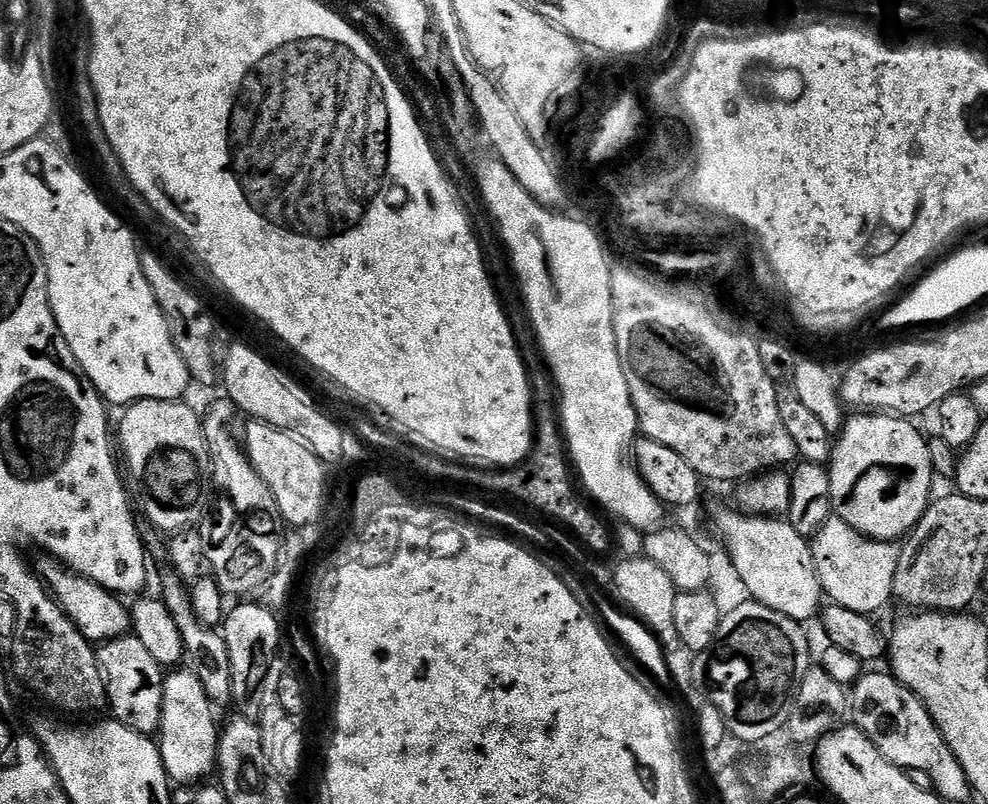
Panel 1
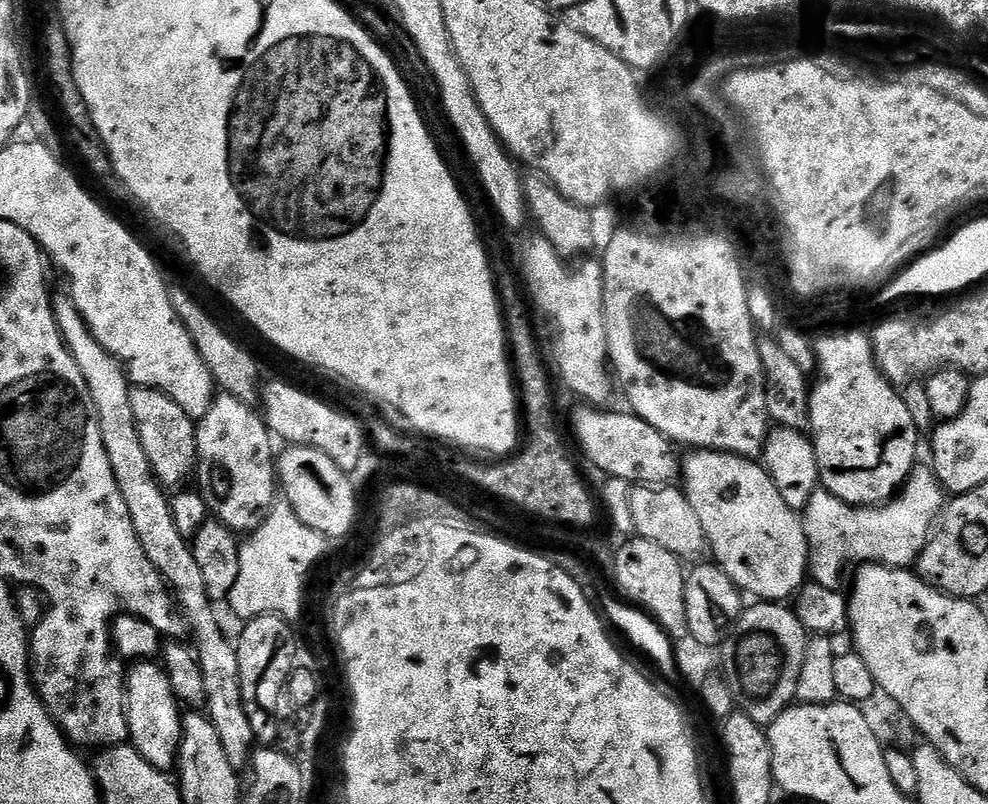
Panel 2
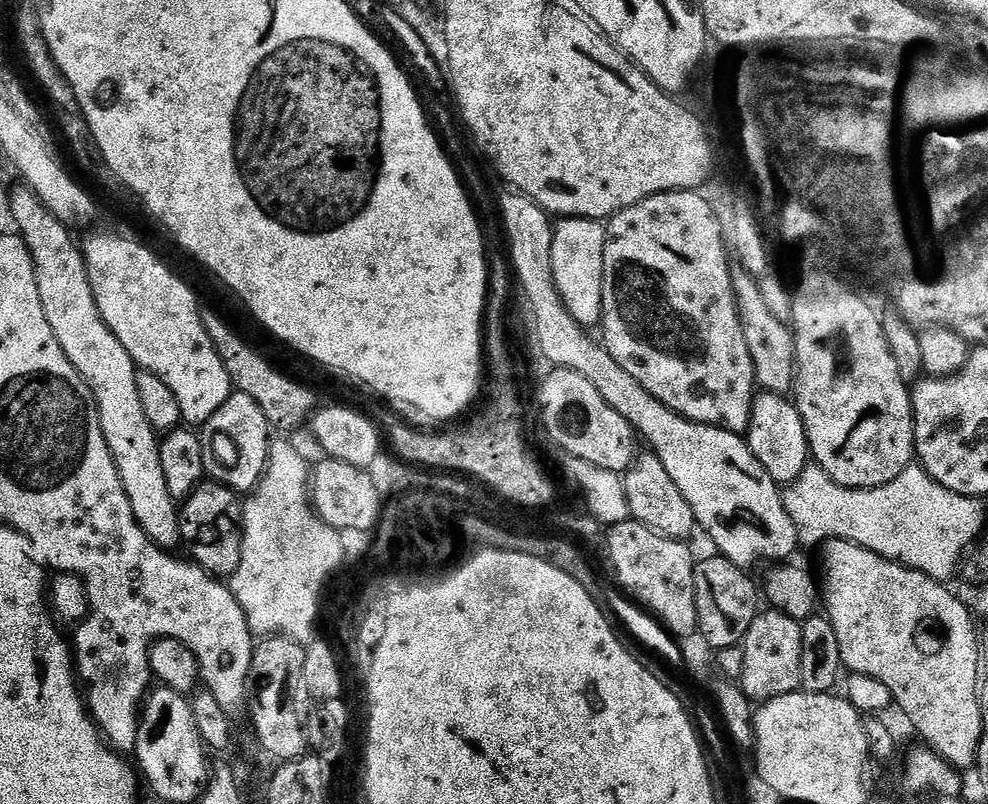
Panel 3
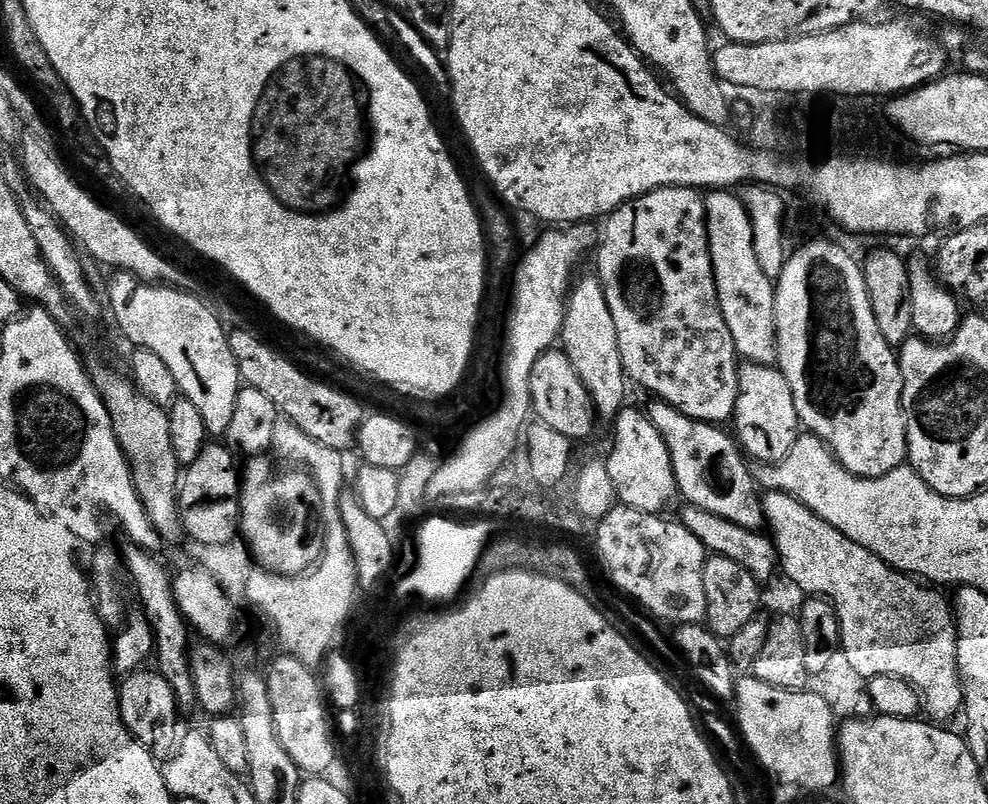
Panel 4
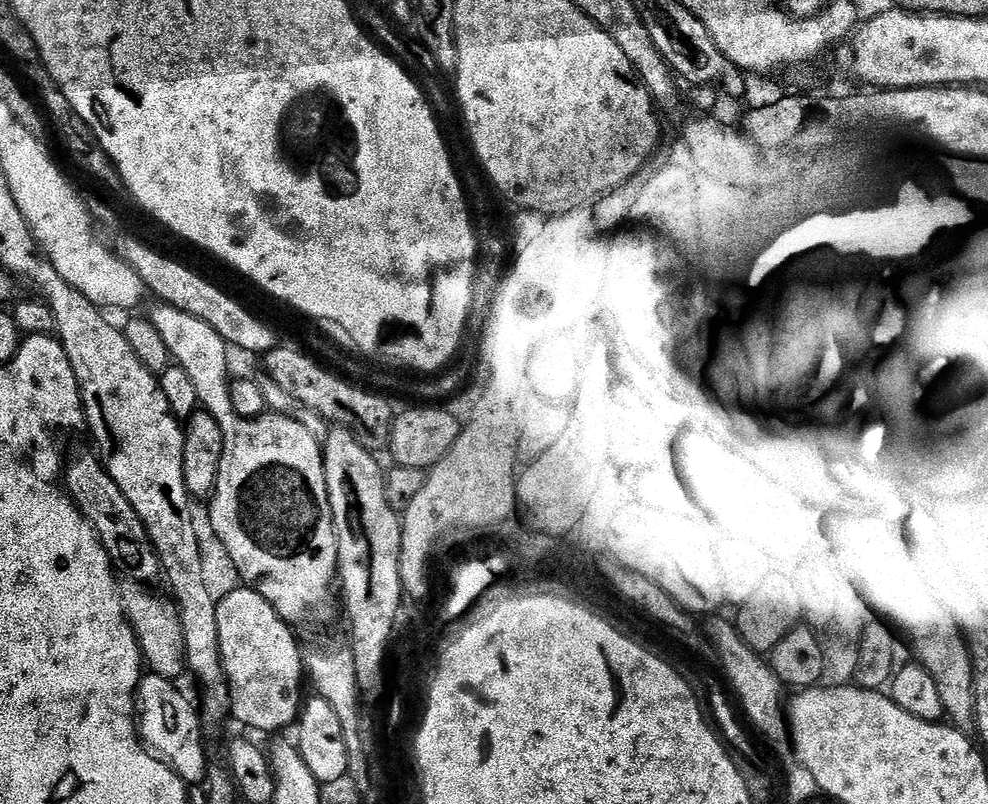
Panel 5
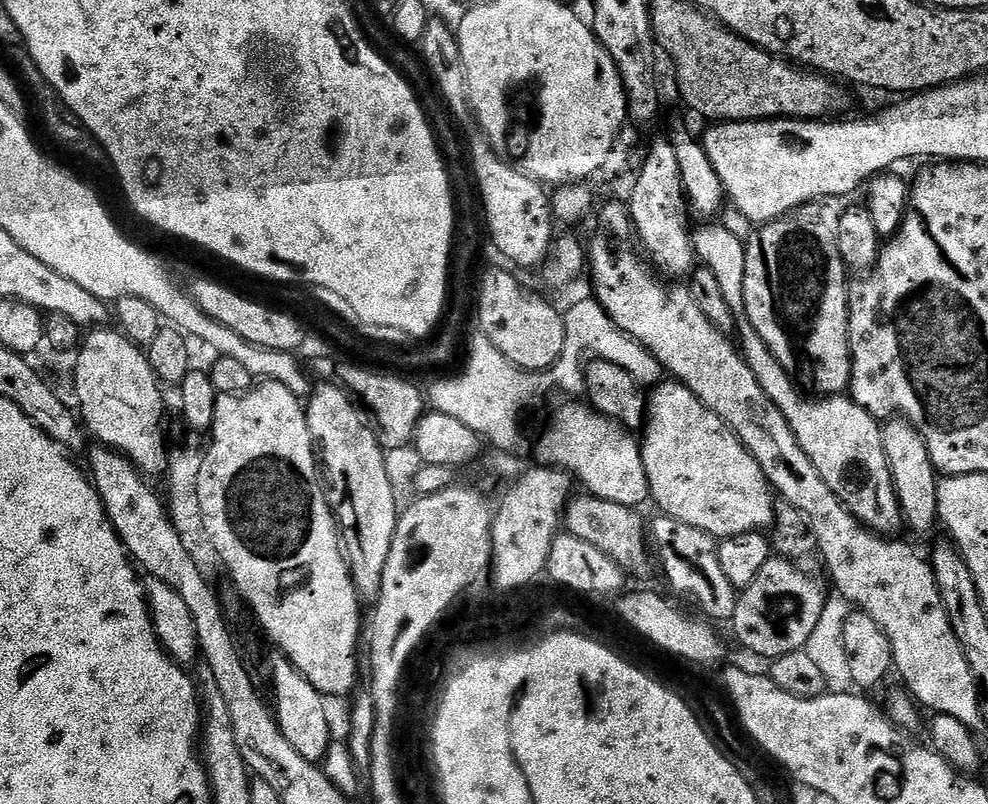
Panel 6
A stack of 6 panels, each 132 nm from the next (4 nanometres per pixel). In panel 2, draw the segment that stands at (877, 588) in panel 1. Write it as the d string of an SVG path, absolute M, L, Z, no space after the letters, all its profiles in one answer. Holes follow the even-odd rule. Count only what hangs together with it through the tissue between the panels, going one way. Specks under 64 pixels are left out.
M917 463L900 489L898 495L887 504L877 504L871 508L861 508L854 504L842 502L842 498L834 498L834 494L818 490L810 498L810 502L802 510L804 533L808 543L808 571L811 579L827 588L839 589L840 579L844 576L847 564L885 564L891 568L911 569L926 546L929 535L940 518L940 511L946 503L946 492L935 472L927 463Z

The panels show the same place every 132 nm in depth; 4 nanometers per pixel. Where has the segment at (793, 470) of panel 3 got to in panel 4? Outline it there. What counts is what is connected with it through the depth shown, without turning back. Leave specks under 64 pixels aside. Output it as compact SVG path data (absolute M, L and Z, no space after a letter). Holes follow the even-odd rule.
M744 362L739 365L737 382L735 439L753 461L761 465L780 463L788 457L797 437L802 434L798 410L786 378L775 367Z

